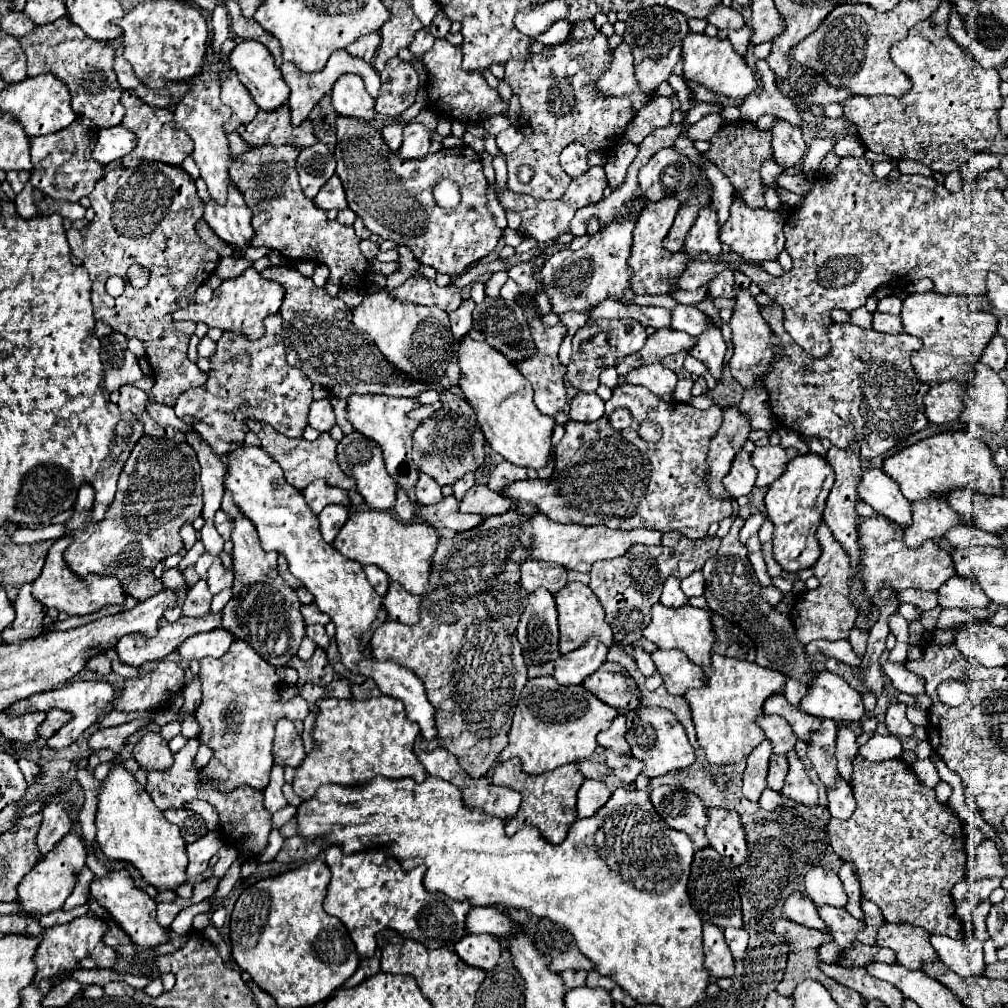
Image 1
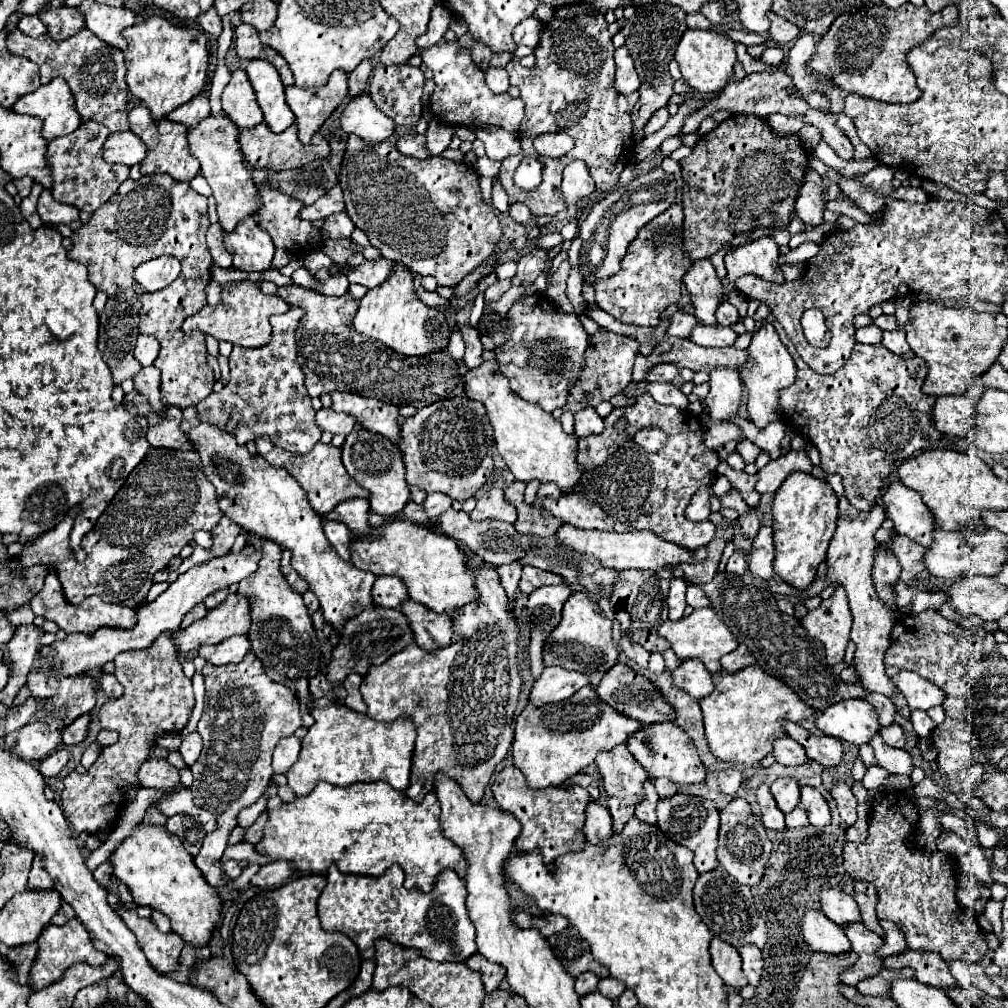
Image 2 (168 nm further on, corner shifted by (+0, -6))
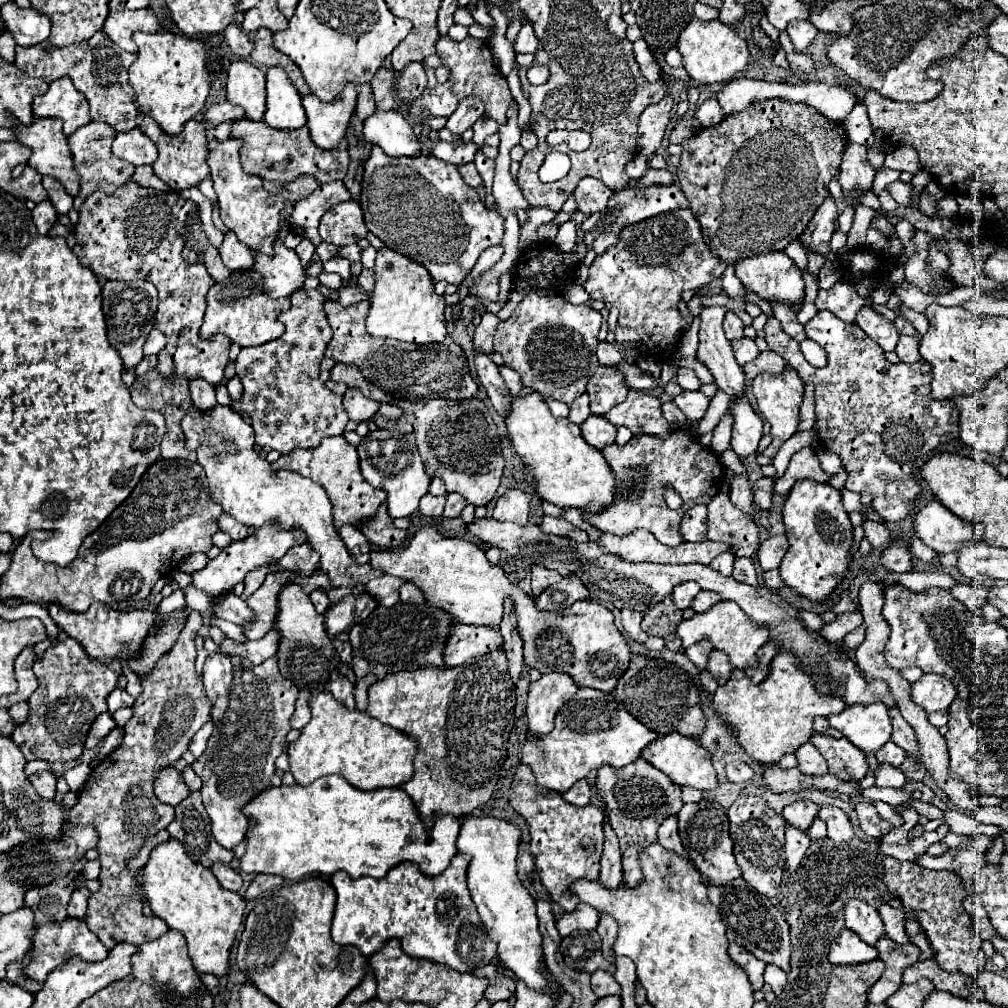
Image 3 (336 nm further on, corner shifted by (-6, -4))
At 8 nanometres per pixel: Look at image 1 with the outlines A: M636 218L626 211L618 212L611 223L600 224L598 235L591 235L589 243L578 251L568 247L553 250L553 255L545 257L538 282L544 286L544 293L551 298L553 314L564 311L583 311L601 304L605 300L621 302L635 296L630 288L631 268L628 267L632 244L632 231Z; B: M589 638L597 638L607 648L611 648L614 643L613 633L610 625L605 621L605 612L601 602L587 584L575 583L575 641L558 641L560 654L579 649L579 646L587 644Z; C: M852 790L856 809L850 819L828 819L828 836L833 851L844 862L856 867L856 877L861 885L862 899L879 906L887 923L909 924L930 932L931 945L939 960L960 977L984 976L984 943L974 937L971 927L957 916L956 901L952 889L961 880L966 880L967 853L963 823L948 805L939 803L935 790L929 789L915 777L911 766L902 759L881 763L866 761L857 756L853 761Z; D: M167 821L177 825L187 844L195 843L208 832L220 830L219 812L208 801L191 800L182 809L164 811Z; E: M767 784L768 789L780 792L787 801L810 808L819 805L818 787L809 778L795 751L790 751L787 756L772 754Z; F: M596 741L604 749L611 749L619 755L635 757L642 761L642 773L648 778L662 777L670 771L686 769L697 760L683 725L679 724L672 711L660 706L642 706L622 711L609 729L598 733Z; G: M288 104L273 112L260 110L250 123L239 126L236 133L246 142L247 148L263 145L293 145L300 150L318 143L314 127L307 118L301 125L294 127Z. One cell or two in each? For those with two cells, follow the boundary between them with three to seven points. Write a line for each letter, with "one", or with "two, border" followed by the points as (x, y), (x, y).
A: one
B: one
C: two, border (932, 935), (944, 934), (964, 939), (973, 937)
D: two, border (183, 808), (190, 809), (200, 815), (208, 831)
E: two, border (786, 756), (787, 774), (780, 792)
F: two, border (622, 711), (626, 725), (624, 739), (630, 748), (629, 751), (632, 756)
G: one

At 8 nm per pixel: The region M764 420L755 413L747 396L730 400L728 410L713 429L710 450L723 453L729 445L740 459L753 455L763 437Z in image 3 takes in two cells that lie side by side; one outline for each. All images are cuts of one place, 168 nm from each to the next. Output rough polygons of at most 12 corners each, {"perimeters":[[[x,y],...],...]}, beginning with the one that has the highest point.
{"perimeters":[[[747,396],[730,400],[730,445],[740,459],[758,451],[764,420]],[[725,410],[713,429],[710,450],[723,453],[730,445],[734,416]]]}

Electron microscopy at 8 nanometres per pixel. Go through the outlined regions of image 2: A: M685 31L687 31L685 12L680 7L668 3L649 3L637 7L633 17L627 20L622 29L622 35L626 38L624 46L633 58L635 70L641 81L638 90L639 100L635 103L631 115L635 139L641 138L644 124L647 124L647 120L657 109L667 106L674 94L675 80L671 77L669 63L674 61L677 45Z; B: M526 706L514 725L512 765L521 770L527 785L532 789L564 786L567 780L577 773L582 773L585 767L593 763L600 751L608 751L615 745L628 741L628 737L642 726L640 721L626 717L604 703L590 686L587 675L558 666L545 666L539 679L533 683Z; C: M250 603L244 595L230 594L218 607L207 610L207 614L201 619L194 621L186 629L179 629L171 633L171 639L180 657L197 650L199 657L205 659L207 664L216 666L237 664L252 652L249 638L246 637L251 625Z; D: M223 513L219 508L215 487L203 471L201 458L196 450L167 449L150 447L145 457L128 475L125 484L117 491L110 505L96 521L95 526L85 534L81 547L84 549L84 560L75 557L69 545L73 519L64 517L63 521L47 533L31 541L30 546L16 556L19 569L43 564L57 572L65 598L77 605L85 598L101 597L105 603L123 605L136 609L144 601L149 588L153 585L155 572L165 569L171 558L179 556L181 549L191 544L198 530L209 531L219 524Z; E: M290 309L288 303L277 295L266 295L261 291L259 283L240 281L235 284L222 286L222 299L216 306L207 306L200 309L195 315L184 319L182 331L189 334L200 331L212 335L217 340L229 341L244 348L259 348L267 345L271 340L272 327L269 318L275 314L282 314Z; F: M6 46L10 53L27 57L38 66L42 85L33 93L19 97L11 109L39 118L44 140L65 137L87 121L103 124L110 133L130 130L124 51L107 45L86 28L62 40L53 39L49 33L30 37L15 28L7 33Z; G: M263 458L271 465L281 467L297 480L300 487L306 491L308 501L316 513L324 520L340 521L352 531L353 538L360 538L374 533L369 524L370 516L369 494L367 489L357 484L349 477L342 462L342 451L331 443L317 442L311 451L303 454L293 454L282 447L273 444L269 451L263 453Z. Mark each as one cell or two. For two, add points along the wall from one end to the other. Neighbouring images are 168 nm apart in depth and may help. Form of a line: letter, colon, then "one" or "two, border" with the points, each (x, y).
A: one
B: two, border (589, 686), (583, 686), (564, 701), (536, 705), (529, 700)
C: two, border (245, 635), (235, 634), (220, 642), (212, 644), (203, 643), (196, 649)
D: one
E: one
F: two, border (42, 84), (60, 76), (68, 86), (73, 98), (74, 109), (82, 121)
G: two, border (367, 498), (347, 498), (321, 515)

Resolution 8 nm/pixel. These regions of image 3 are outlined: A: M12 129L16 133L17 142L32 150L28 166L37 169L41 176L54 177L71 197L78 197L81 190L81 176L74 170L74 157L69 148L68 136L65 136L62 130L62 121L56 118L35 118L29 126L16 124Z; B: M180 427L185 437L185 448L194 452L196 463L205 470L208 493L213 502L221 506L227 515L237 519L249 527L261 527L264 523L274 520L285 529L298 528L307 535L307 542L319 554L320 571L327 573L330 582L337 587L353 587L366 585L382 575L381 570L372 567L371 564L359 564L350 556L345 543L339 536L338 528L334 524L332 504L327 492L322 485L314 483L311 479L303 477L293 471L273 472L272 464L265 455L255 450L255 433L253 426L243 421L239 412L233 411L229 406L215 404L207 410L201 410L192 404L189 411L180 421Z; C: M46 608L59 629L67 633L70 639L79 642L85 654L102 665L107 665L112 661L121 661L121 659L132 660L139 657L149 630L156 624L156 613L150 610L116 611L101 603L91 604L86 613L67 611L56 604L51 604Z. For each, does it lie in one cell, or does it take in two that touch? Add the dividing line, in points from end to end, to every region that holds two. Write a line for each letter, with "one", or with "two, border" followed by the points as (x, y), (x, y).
A: one
B: one
C: one

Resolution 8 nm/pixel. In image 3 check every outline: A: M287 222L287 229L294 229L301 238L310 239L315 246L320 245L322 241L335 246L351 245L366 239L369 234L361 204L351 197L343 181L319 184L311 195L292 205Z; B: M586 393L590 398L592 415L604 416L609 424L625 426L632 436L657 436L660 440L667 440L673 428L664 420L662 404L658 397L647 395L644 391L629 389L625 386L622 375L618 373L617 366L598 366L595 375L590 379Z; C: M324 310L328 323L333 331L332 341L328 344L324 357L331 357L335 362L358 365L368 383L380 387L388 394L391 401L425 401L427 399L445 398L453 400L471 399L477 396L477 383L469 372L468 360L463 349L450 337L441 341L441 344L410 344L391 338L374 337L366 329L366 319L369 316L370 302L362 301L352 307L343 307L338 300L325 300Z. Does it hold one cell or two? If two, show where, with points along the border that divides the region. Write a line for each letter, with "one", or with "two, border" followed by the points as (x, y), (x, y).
A: two, border (352, 198), (337, 202), (319, 219), (317, 229), (322, 240)
B: two, border (630, 390), (623, 400), (612, 406), (603, 415)
C: one

